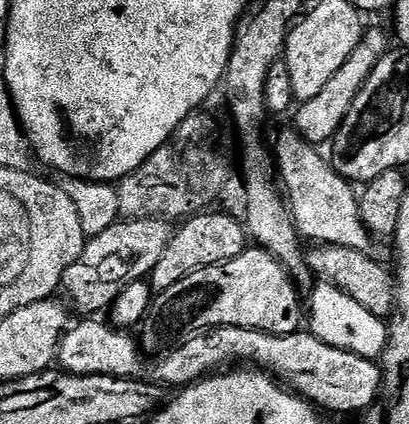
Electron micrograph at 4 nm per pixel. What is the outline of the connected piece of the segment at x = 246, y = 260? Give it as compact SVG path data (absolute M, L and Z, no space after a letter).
M248 248L228 262L222 262L216 266L203 266L197 272L177 280L173 288L158 291L154 295L150 310L147 311L145 321L142 323L143 338L141 346L144 351L150 352L159 346L159 334L165 341L174 343L183 336L202 334L204 330L215 330L219 326L236 326L237 328L249 328L260 330L266 334L294 334L305 322L305 302L299 299L300 287L296 286L291 278L291 273L273 257L268 250Z

